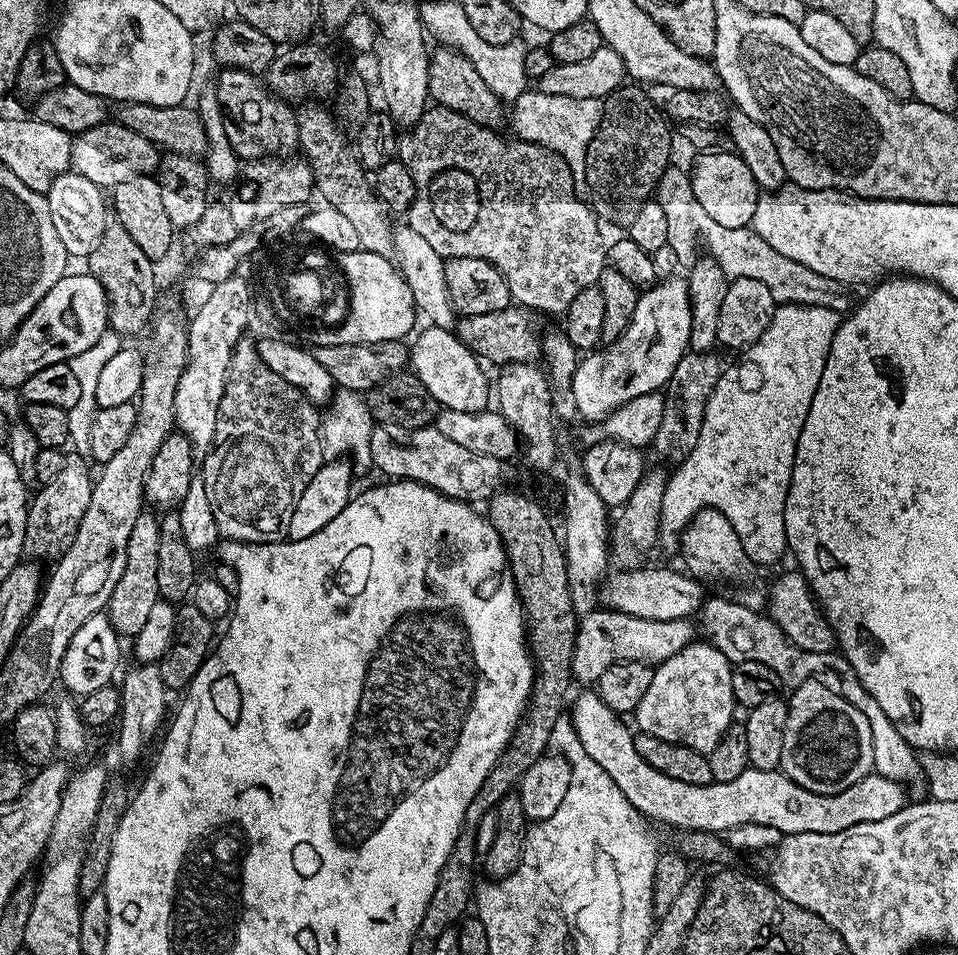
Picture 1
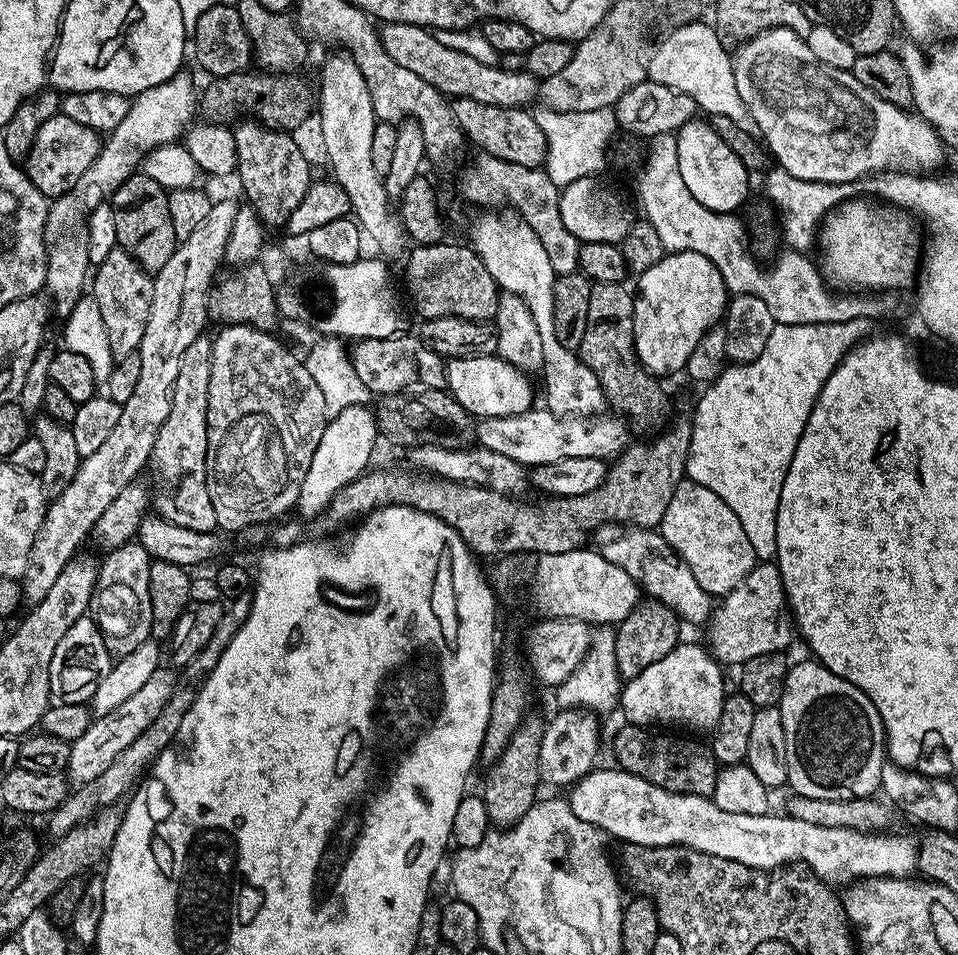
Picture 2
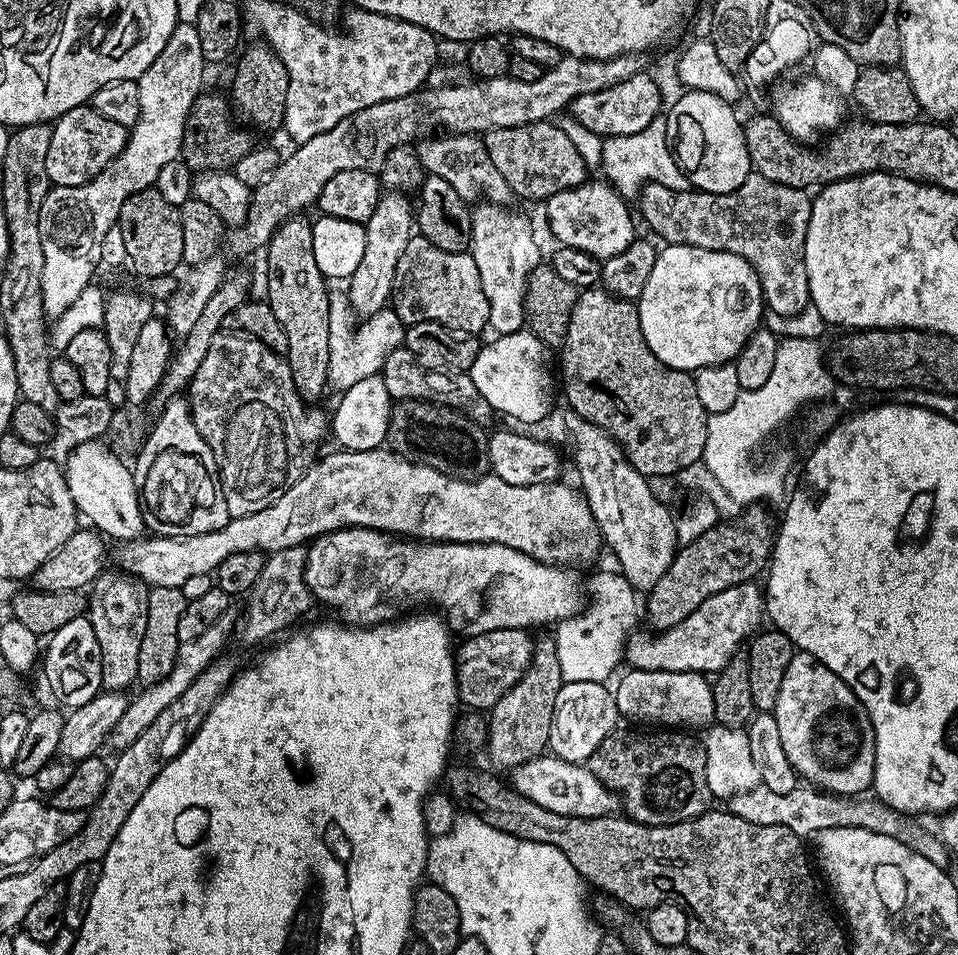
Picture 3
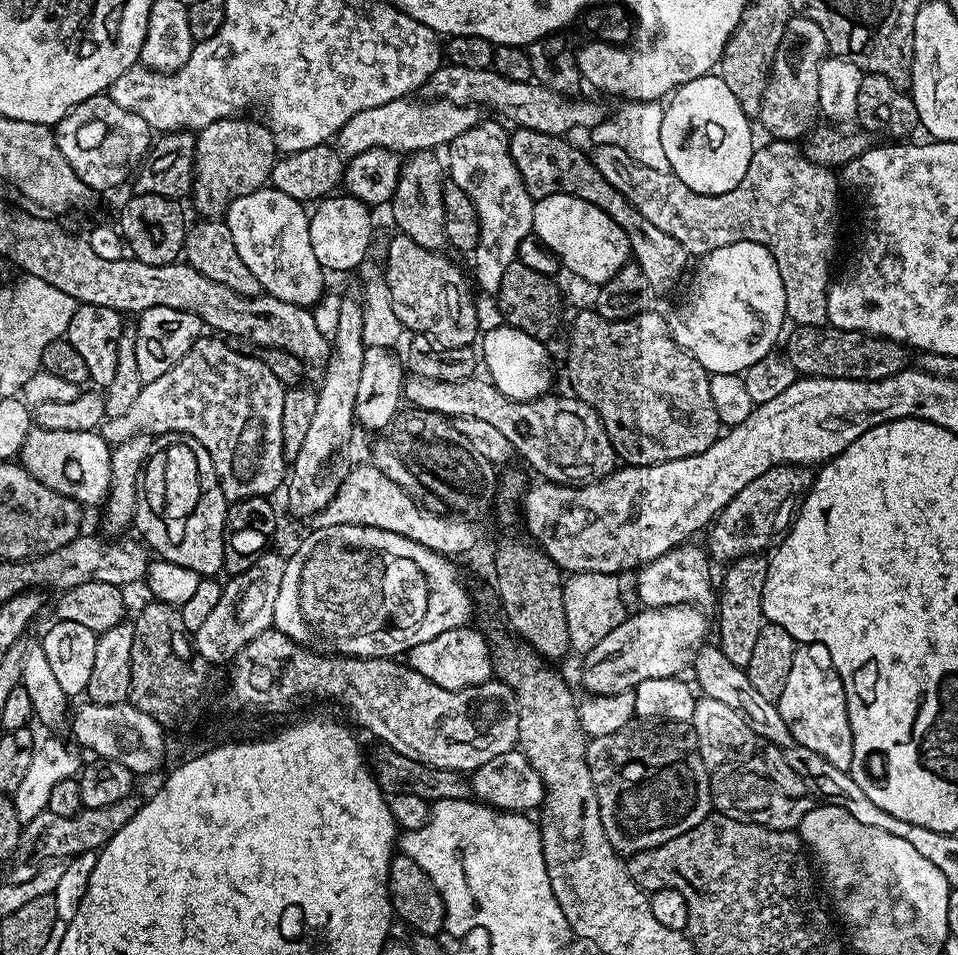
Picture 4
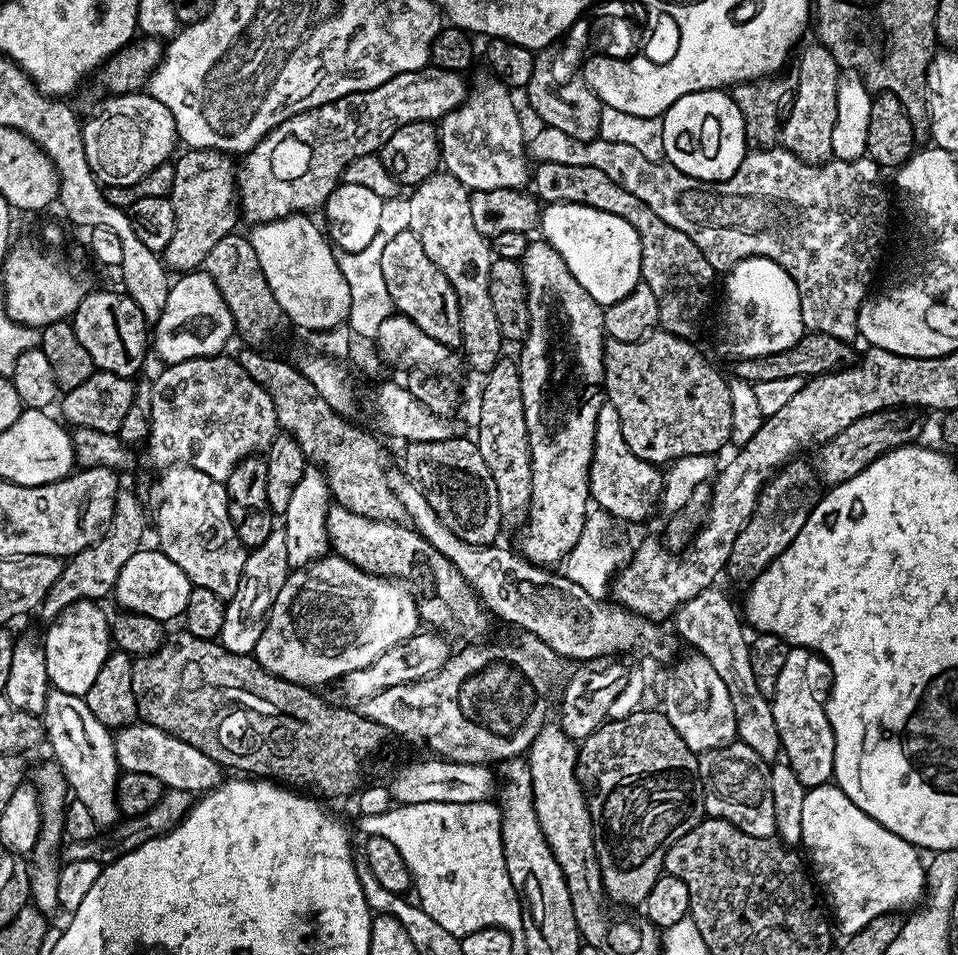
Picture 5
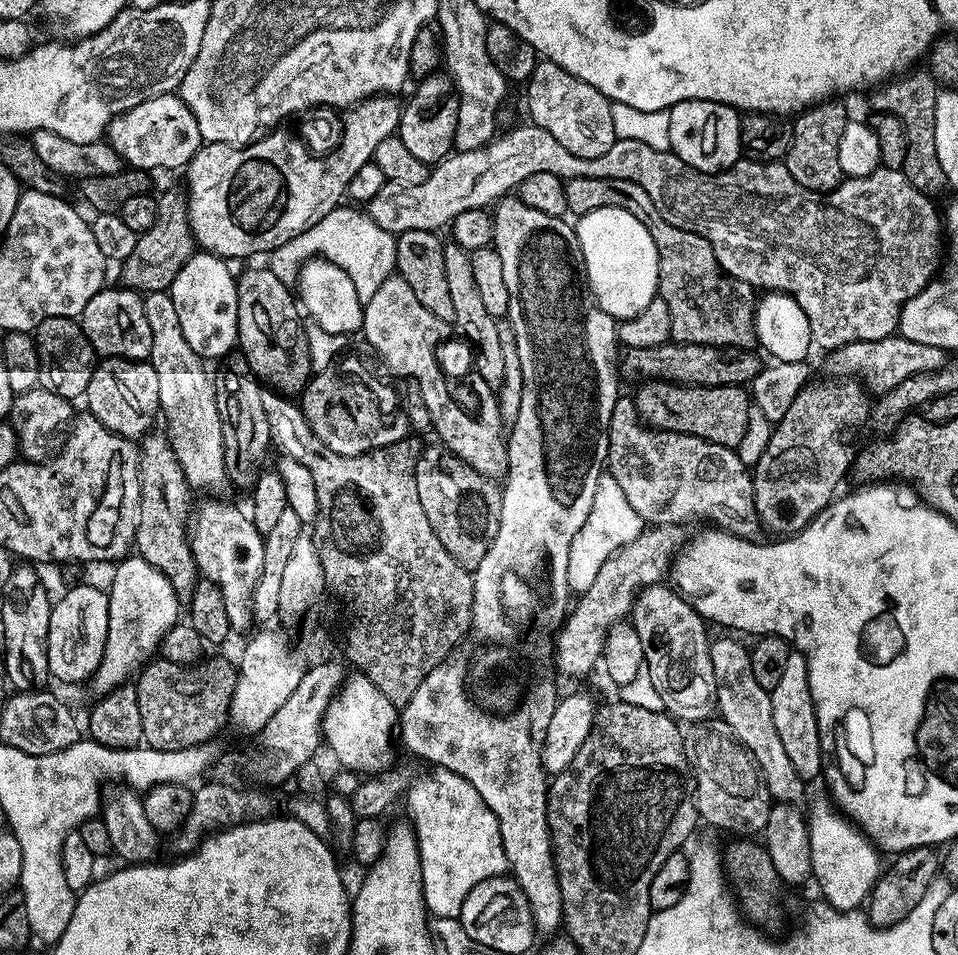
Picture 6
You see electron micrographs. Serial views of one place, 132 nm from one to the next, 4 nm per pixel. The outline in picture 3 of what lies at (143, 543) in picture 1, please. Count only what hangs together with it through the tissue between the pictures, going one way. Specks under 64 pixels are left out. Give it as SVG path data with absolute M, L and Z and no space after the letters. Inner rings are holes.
M105 570L96 577L96 583L91 585L90 601L86 606L88 621L94 626L94 638L98 638L98 646L102 654L102 678L100 687L105 692L124 692L131 684L137 683L138 649L142 647L142 634L146 634L146 606L148 605L149 587L143 580L129 576L119 570Z

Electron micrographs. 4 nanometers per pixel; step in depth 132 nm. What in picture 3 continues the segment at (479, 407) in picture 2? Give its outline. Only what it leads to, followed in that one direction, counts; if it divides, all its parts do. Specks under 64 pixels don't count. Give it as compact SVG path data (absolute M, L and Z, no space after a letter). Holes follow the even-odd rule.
M527 330L501 334L481 347L469 368L469 376L478 392L495 413L502 413L524 424L542 421L552 408L552 390L546 382L546 346Z

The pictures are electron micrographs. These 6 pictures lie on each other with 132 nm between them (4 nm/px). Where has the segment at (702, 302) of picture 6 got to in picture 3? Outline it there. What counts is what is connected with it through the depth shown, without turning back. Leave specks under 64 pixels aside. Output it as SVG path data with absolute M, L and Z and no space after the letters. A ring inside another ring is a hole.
M539 120L526 126L506 126L483 133L482 139L498 174L506 178L512 193L524 200L547 202L554 194L576 188L589 179L590 167L559 123Z

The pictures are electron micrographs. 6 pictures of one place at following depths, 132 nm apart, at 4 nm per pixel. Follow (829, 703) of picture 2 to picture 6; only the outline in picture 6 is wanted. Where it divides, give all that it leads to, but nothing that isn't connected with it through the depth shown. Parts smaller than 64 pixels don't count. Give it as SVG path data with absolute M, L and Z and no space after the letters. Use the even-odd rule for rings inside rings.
M795 650L786 658L786 667L782 673L782 679L772 691L772 709L774 710L774 727L782 741L783 748L793 764L794 770L806 781L821 775L824 763L822 762L822 746L818 734L818 722L816 721L816 707L810 694L810 678L806 658Z

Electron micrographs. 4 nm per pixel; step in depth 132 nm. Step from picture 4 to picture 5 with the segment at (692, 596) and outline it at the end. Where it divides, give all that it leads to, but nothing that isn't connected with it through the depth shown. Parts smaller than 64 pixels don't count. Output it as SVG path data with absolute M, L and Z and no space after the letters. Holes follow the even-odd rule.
M711 586L694 598L690 598L674 613L675 631L679 639L688 644L693 644L695 651L706 658L718 678L722 678L726 690L730 693L730 703L734 706L734 718L736 719L736 735L739 743L750 746L758 758L765 762L772 762L781 755L780 739L778 738L778 726L774 726L774 714L769 697L758 690L758 681L754 679L754 670L750 666L750 640L744 637L745 621L741 613L732 605L732 600L719 586Z

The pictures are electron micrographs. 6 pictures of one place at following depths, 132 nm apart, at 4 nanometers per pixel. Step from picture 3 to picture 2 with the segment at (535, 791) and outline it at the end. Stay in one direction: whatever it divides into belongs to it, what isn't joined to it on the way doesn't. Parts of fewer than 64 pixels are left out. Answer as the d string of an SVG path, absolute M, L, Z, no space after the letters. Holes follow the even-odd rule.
M597 766L587 772L571 785L572 793L567 793L566 799L570 810L574 810L574 814L578 814L582 822L602 829L613 841L620 840L619 842L624 844L637 844L647 848L665 848L666 846L693 848L704 854L714 854L718 858L742 862L751 868L765 870L800 865L812 871L816 877L829 886L836 886L843 876L879 878L889 875L908 878L917 871L918 844L915 839L912 841L908 836L888 836L887 831L859 832L849 828L818 826L814 822L802 822L787 814L781 814L781 816L730 814L730 810L722 810L722 806L718 806L707 796L697 796L694 792L671 792L661 784L646 782L646 778L638 778L634 774L625 772L619 766L611 767Z

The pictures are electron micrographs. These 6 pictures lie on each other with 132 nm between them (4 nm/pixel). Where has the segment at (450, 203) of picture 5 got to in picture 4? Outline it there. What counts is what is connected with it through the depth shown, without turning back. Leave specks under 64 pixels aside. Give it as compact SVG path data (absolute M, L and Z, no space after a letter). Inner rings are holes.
M431 151L417 152L409 155L400 169L400 181L390 201L392 216L403 235L414 238L418 246L426 246L437 250L446 244L444 235L444 186L446 168L441 157Z

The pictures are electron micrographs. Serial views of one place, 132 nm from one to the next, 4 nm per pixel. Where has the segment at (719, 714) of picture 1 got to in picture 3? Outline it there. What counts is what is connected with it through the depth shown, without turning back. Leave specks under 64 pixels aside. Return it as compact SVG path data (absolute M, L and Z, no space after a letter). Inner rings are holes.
M637 668L625 673L625 676L614 684L616 705L625 721L641 720L644 723L641 725L644 726L683 726L688 730L704 730L715 721L714 694L709 677L705 673Z

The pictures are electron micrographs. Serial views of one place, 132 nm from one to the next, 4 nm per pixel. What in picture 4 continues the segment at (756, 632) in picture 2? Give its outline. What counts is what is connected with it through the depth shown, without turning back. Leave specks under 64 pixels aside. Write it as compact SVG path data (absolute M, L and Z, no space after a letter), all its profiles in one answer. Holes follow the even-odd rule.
M679 604L670 608L644 608L640 612L628 614L624 621L615 626L610 634L592 650L587 652L587 659L592 661L584 668L584 688L596 698L611 698L619 692L631 692L646 678L679 677L683 668L687 669L699 648L705 647L708 636L708 620L695 604Z

